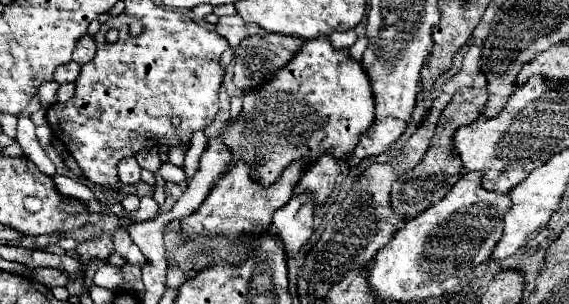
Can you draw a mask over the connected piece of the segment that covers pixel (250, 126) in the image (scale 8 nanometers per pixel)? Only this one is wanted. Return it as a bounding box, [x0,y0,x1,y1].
[218,40,374,186]

